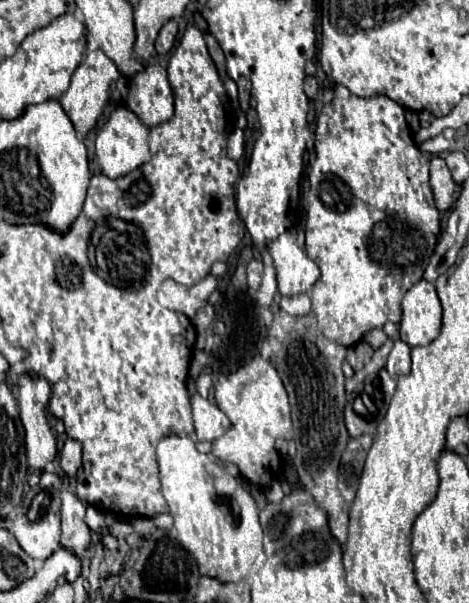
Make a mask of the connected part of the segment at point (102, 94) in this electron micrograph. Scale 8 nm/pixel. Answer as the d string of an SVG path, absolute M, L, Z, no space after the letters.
M102 50L86 52L80 66L74 70L72 84L70 84L68 92L64 92L60 96L60 106L62 106L64 114L70 118L70 122L74 124L80 138L84 138L88 134L88 130L94 126L94 122L102 114L102 110L104 110L104 106L106 106L106 102L108 102L108 98L116 86L116 80L120 76L122 76L122 72L118 70L118 66Z

